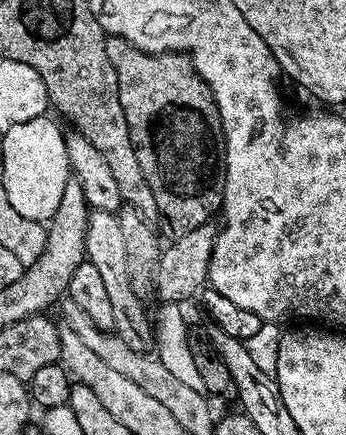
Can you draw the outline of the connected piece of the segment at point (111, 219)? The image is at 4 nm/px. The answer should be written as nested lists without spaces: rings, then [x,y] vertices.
[[[90,211],[89,225],[85,235],[85,255],[92,264],[99,270],[103,278],[105,289],[115,317],[115,326],[113,331],[131,350],[140,352],[149,352],[155,344],[155,334],[151,325],[151,318],[145,314],[142,297],[135,294],[135,290],[129,281],[127,274],[127,253],[123,242],[123,233],[121,233],[119,222],[116,215],[111,212]]]

